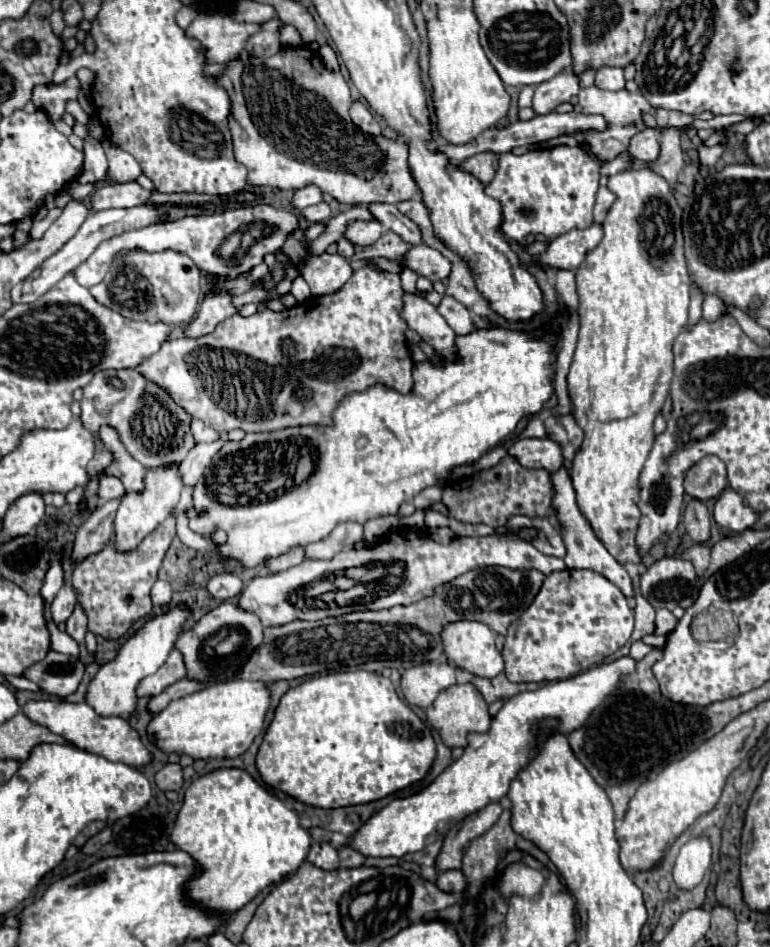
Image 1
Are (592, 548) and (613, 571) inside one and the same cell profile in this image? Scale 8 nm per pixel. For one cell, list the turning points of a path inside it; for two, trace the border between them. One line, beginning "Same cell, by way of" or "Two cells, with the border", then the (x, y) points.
Same cell, by way of (614, 570)

